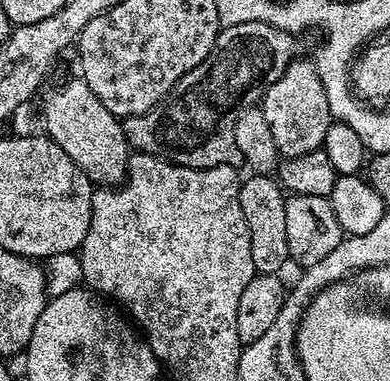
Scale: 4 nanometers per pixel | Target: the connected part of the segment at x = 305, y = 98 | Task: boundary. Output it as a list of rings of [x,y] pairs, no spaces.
[[[312,59],[292,61],[290,67],[286,67],[282,79],[278,79],[264,92],[262,108],[266,123],[270,123],[274,143],[278,143],[281,158],[306,155],[306,151],[321,148],[326,139],[326,127],[333,123],[330,103],[326,103],[326,87],[322,87],[318,67]]]

